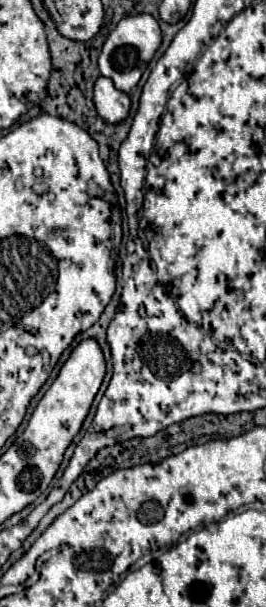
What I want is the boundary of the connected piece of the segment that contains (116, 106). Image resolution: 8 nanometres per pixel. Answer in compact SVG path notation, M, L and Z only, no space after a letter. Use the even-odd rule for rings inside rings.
M99 77L99 81L95 83L93 103L95 103L97 115L109 125L119 125L121 121L125 121L131 107L127 93L117 91L113 87L113 81L105 77Z

